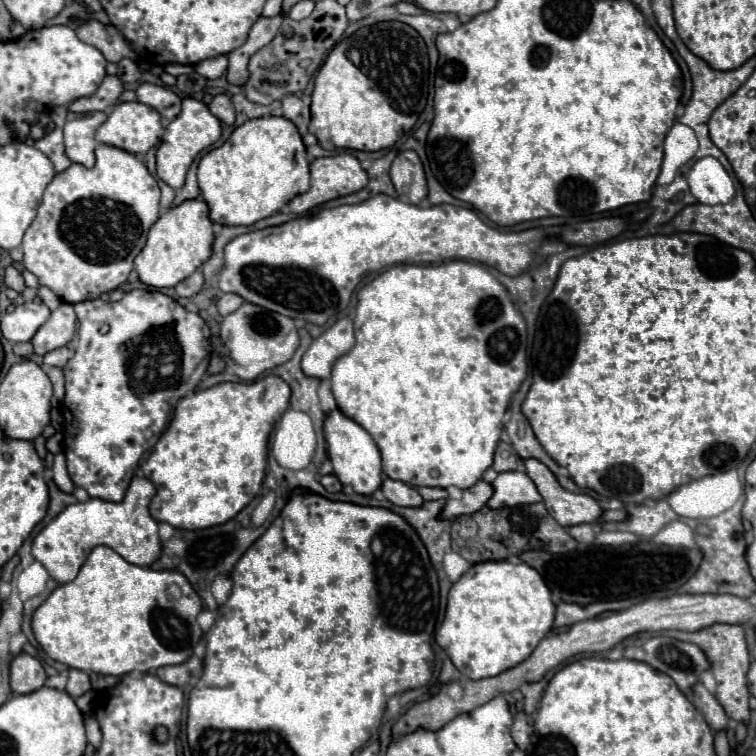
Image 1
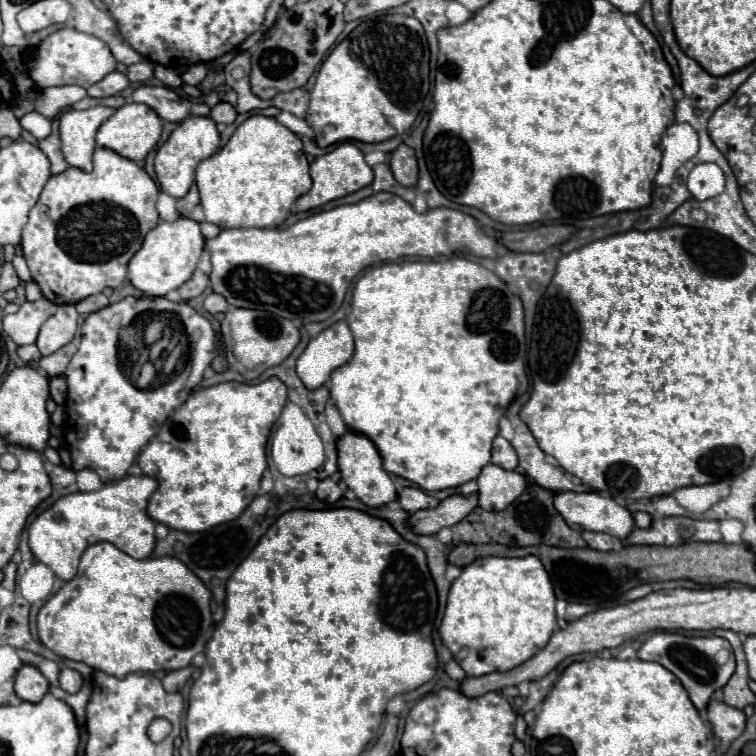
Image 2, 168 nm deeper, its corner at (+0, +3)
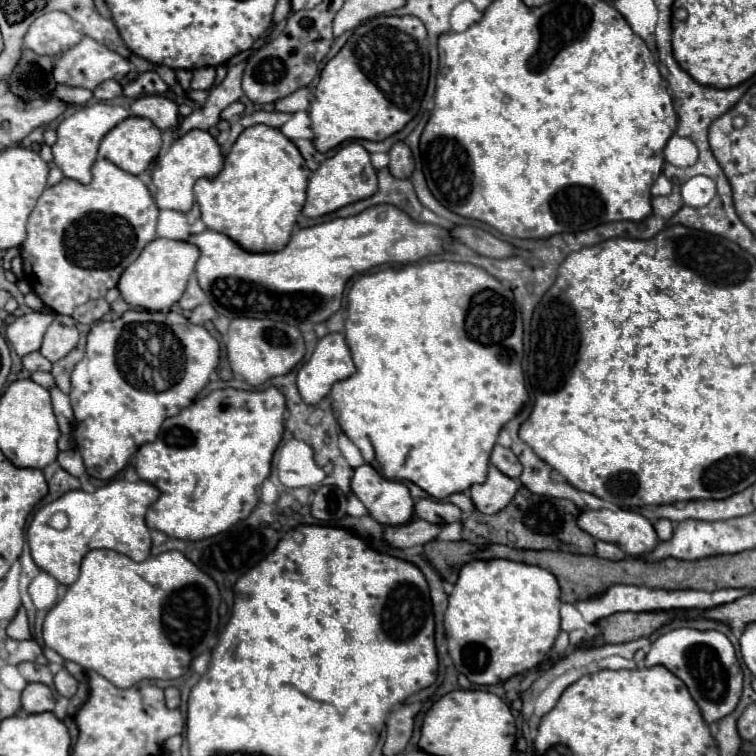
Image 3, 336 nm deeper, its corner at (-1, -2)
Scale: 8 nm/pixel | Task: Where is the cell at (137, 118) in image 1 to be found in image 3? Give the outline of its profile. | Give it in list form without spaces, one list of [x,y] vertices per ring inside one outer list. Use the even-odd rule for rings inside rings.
[[[127,117],[115,125],[99,147],[99,157],[109,159],[127,173],[139,175],[161,151],[161,131],[145,117]]]

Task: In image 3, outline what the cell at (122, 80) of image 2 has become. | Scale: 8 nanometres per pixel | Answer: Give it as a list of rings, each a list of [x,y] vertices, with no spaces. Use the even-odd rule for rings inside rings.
[[[105,81],[105,83],[101,83],[101,85],[93,91],[95,99],[99,99],[99,101],[115,99],[115,97],[119,97],[121,93],[123,93],[123,87],[121,87],[119,81]]]

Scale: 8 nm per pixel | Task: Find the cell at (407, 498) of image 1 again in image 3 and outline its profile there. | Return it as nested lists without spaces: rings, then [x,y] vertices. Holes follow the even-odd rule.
[[[417,499],[415,501],[415,515],[429,521],[429,523],[453,523],[461,519],[459,507],[435,499]]]

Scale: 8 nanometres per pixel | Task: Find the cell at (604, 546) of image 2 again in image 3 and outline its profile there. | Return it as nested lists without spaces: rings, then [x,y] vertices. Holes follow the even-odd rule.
[[[595,541],[595,551],[597,551],[599,557],[611,559],[611,561],[619,561],[619,559],[625,559],[627,557],[627,553],[623,553],[617,545],[605,543],[605,541]]]

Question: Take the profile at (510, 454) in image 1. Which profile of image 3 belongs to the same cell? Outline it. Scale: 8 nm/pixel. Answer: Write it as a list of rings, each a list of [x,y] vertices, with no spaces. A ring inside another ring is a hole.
[[[501,445],[493,447],[493,451],[491,451],[491,463],[501,473],[505,473],[507,477],[513,477],[513,479],[517,479],[521,475],[521,471],[523,471],[523,467],[521,467],[519,459],[513,455],[513,451],[507,449],[507,447],[501,447]]]

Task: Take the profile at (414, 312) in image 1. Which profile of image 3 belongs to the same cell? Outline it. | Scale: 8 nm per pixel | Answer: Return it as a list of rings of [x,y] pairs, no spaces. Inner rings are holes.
[[[429,261],[421,265],[401,265],[401,267],[389,267],[381,269],[377,273],[367,273],[357,279],[349,291],[347,297],[347,311],[349,317],[345,321],[345,333],[341,333],[347,339],[347,345],[353,355],[353,363],[357,371],[343,379],[337,381],[328,399],[331,403],[333,414],[338,425],[345,435],[359,447],[363,459],[373,465],[375,469],[381,467],[381,475],[387,479],[395,481],[411,481],[419,485],[423,491],[427,491],[435,499],[445,499],[451,493],[461,493],[469,489],[475,483],[483,483],[489,467],[489,455],[491,449],[497,441],[497,435],[501,427],[517,415],[517,411],[525,405],[527,401],[527,389],[525,389],[525,379],[523,379],[523,323],[521,323],[521,311],[519,305],[513,299],[513,293],[501,285],[495,277],[491,277],[485,269],[475,267],[471,263],[455,263],[455,261]]]

